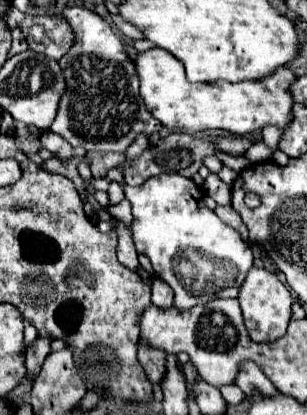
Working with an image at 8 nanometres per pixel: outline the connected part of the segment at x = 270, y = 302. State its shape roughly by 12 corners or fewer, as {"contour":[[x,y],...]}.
{"contour":[[251,268],[239,288],[253,342],[275,342],[291,318],[287,286]]}

